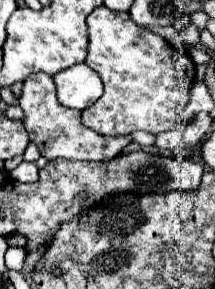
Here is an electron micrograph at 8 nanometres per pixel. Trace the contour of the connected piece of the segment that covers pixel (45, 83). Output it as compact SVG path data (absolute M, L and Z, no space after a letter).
M34 73L24 81L24 89L20 95L20 107L24 111L22 123L28 131L30 141L40 149L40 155L48 161L58 157L74 159L74 161L110 161L118 157L124 147L130 143L128 135L122 137L104 137L96 131L90 131L80 121L80 111L62 107L56 99L56 87L50 75Z

